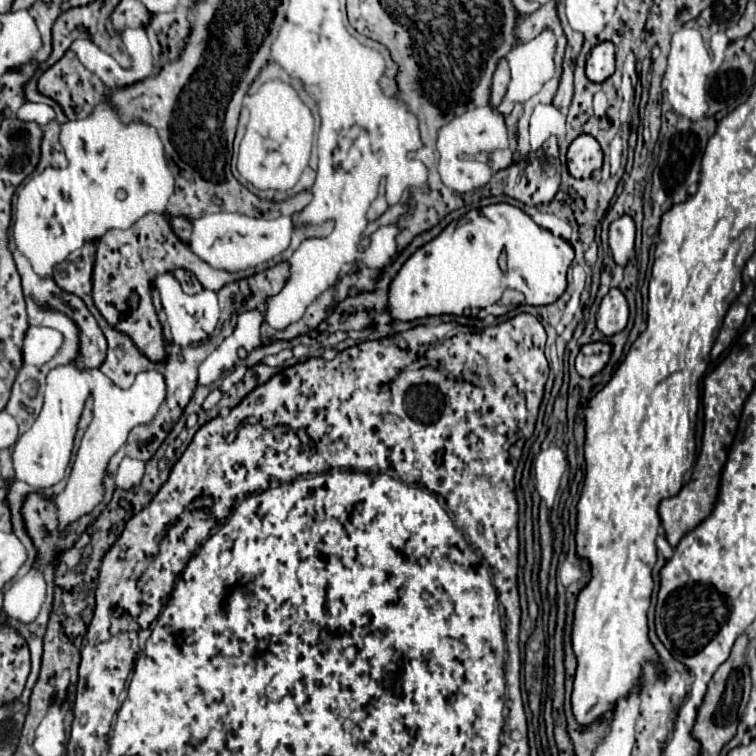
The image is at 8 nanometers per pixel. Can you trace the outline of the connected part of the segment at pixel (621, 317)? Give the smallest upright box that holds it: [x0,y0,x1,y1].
[597,289,629,337]

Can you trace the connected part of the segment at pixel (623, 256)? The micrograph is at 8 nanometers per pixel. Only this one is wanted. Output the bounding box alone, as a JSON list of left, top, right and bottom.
[609,215,635,267]

